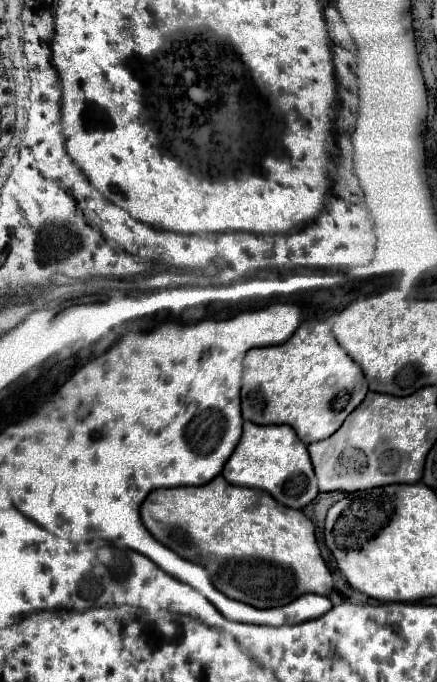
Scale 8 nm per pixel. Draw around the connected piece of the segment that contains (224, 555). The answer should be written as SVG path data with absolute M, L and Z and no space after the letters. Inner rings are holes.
M221 475L201 487L173 487L173 489L155 489L147 495L141 505L141 519L147 531L173 549L177 555L201 563L209 569L213 585L231 599L271 599L271 601L245 601L257 609L281 607L305 593L315 593L327 597L333 591L333 577L327 569L321 551L315 541L313 523L297 509L289 509L265 491L245 489L237 485L229 485ZM175 531L181 531L185 539L191 539L197 547L179 547L179 539L175 539Z

